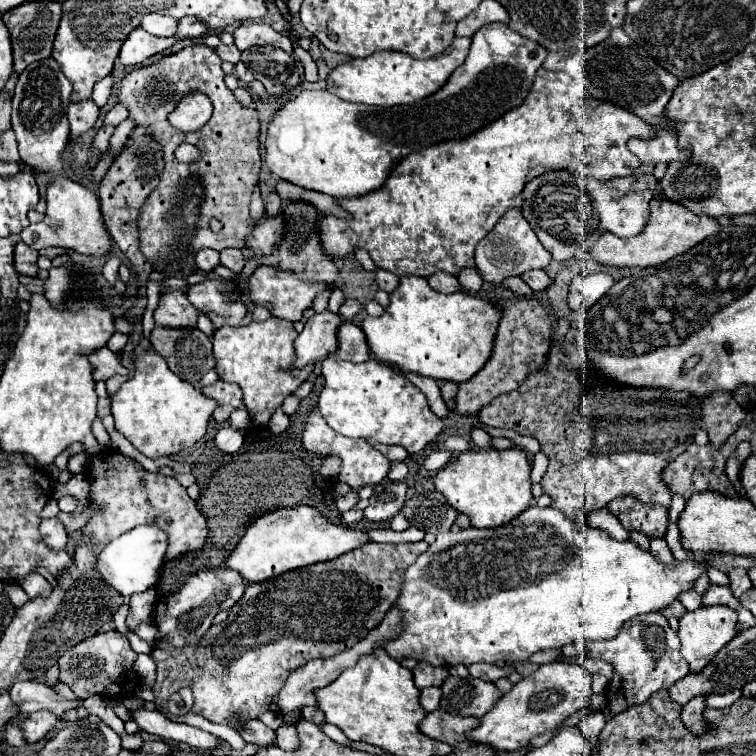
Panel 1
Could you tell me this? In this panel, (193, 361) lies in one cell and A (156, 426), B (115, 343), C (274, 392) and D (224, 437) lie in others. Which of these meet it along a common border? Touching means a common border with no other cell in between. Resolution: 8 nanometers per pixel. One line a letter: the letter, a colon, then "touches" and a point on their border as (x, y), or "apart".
A: touches (171, 369)
B: apart
C: touches (212, 353)
D: apart

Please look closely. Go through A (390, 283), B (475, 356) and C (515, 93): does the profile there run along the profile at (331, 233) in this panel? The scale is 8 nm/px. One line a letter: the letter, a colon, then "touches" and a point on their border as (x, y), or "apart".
A: touches (388, 270)
B: touches (415, 275)
C: touches (445, 141)

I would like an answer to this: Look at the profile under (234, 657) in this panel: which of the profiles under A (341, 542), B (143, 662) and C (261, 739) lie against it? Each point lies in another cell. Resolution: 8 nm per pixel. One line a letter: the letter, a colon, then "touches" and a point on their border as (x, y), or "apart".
A: touches (308, 565)
B: touches (156, 669)
C: touches (245, 722)

